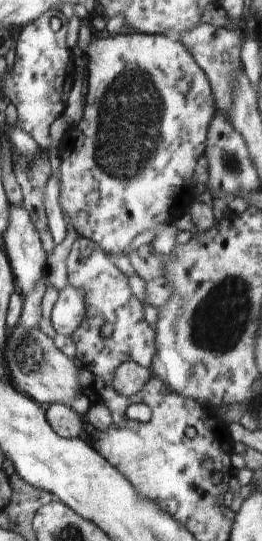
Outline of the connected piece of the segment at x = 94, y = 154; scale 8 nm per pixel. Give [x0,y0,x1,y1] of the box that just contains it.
[58,33,216,255]

